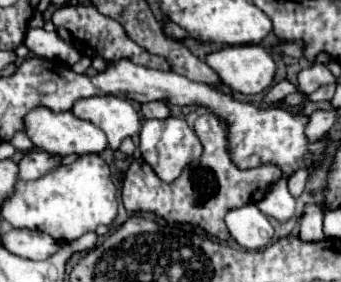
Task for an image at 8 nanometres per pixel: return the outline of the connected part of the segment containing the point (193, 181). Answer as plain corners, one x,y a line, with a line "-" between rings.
206,113
194,121
194,133
198,135
204,151
200,159
188,165
178,179
164,183
156,177
154,169
142,161
132,159
124,173
122,183
122,203
128,213
154,213
172,223
188,223
204,229
208,235
228,241
230,231
224,223
226,211
230,207
244,207
246,203
258,203
268,193
270,185
282,177
282,171
276,165
262,165
256,169
240,171
234,167
228,155
228,137
216,115

